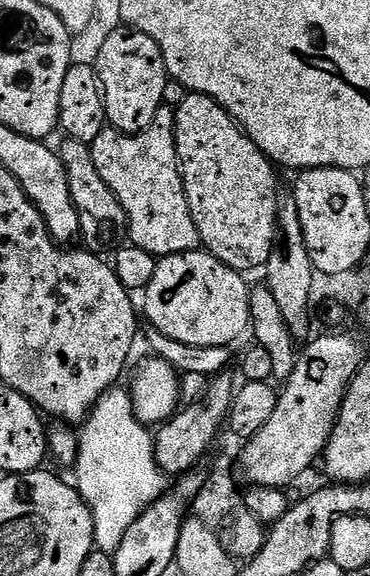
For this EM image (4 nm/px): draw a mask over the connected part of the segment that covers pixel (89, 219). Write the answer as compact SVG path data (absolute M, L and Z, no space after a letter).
M65 138L59 146L59 153L63 160L63 168L67 168L67 184L71 184L71 196L75 200L75 208L79 212L81 225L80 241L84 249L98 255L108 255L126 245L129 236L129 221L123 204L107 188L107 180L99 176L99 168L95 168L95 160L90 143L80 142L74 138Z

